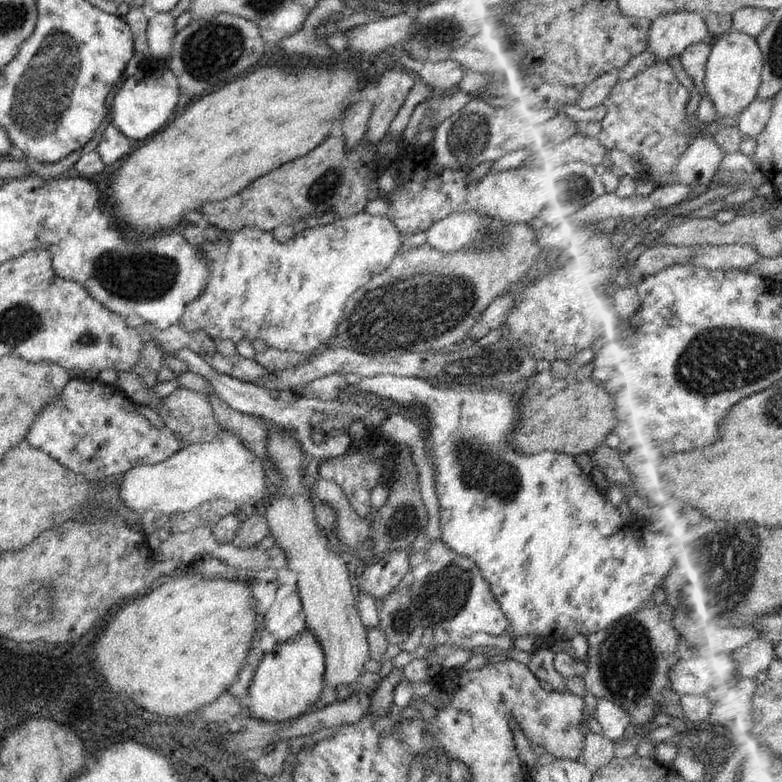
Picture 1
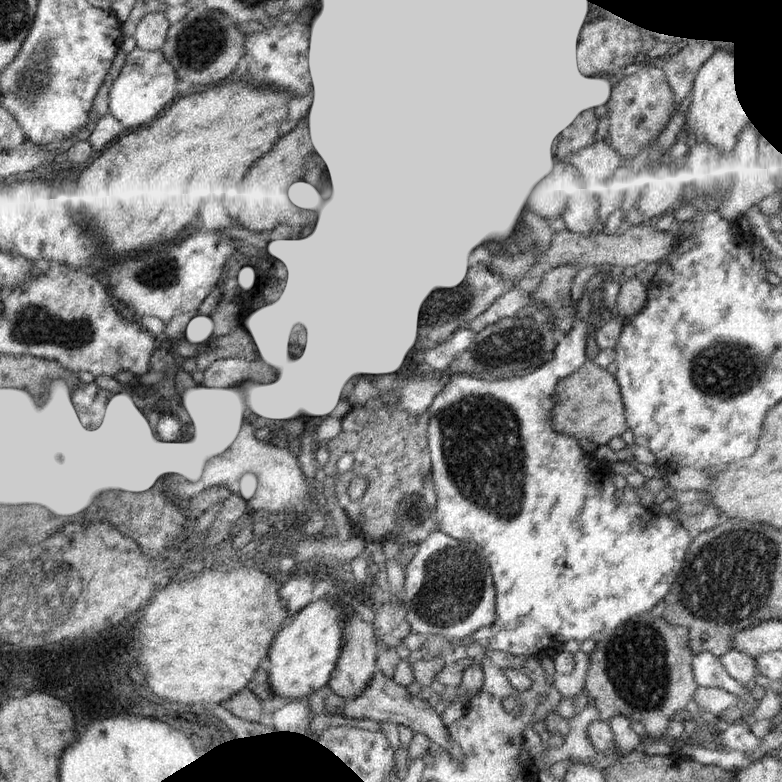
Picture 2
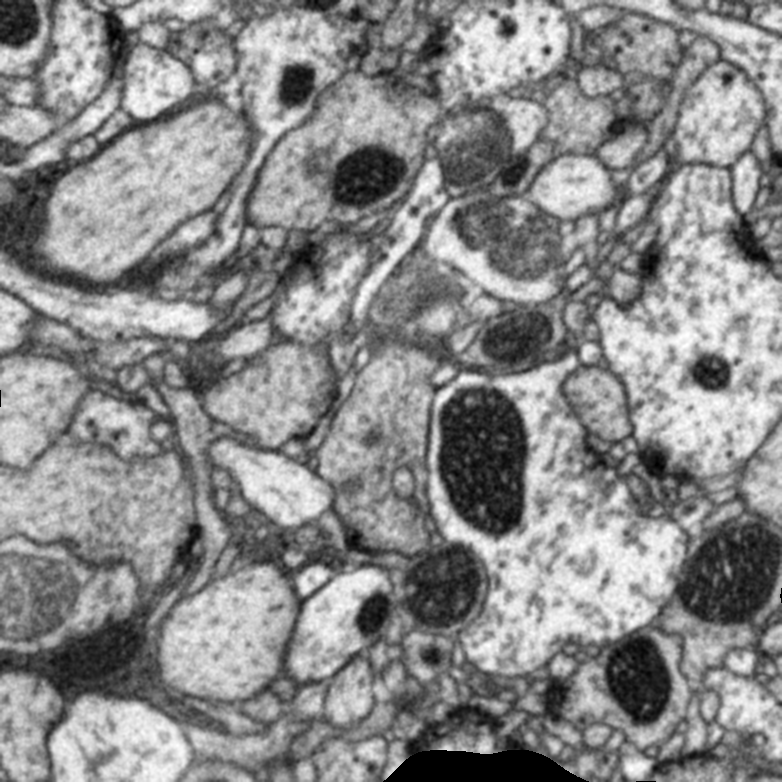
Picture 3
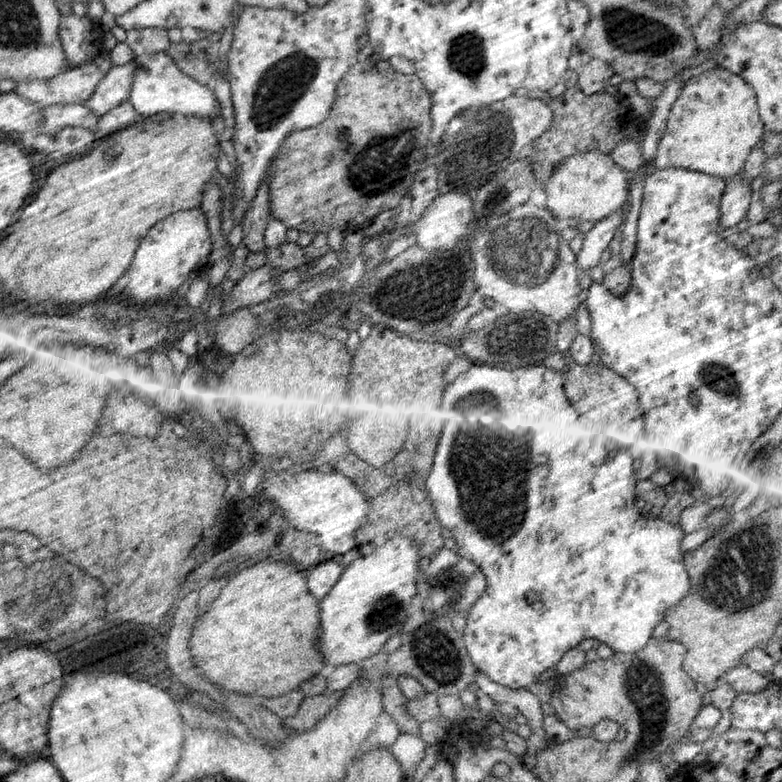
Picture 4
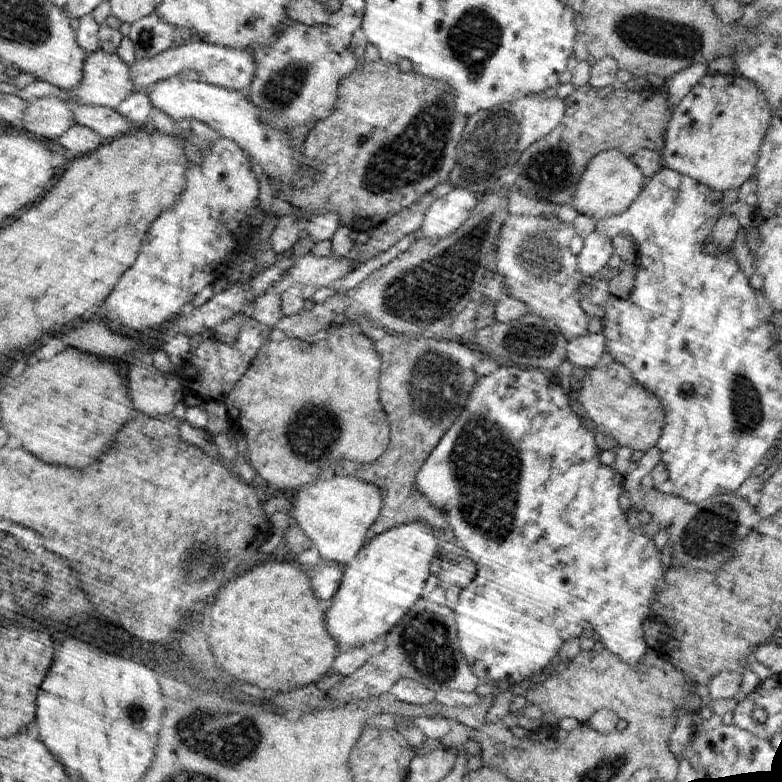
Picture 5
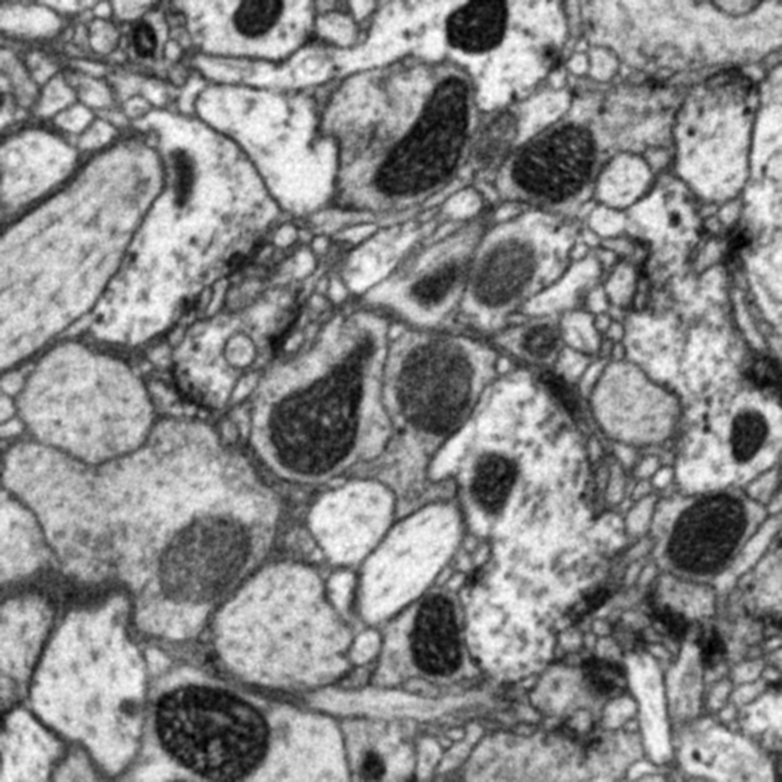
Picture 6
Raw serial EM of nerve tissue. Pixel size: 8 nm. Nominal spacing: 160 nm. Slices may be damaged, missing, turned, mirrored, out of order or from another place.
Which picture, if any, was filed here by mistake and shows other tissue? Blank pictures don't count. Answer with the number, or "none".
none

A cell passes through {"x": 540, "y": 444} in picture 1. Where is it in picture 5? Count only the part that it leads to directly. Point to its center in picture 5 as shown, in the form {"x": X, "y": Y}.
{"x": 621, "y": 409}

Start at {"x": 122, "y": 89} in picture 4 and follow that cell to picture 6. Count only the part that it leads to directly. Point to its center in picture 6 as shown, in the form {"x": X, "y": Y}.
{"x": 506, "y": 29}

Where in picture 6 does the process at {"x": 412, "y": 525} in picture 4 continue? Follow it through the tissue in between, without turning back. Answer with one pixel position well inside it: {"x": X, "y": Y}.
{"x": 432, "y": 382}

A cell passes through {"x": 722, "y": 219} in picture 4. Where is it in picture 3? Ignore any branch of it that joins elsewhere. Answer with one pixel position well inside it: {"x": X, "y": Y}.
{"x": 746, "y": 173}

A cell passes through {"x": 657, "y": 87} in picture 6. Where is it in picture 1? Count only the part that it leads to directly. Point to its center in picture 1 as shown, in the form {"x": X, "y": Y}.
{"x": 541, "y": 95}

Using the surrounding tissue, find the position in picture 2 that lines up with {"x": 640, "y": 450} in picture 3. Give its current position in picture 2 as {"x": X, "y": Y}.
{"x": 646, "y": 450}

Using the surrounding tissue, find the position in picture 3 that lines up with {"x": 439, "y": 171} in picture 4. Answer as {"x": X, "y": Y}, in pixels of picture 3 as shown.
{"x": 445, "y": 172}

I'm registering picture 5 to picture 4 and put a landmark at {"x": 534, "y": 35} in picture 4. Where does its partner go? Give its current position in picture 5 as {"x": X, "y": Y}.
{"x": 540, "y": 36}

